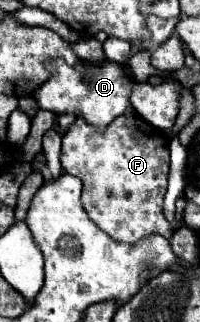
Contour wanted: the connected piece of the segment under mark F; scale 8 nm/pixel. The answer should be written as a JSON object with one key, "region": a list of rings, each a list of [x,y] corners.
{"region":[[[135,111],[117,117],[101,133],[85,121],[75,121],[63,135],[61,165],[83,181],[81,203],[85,211],[115,241],[137,243],[151,233],[173,235],[161,209],[169,175],[169,139]]]}

